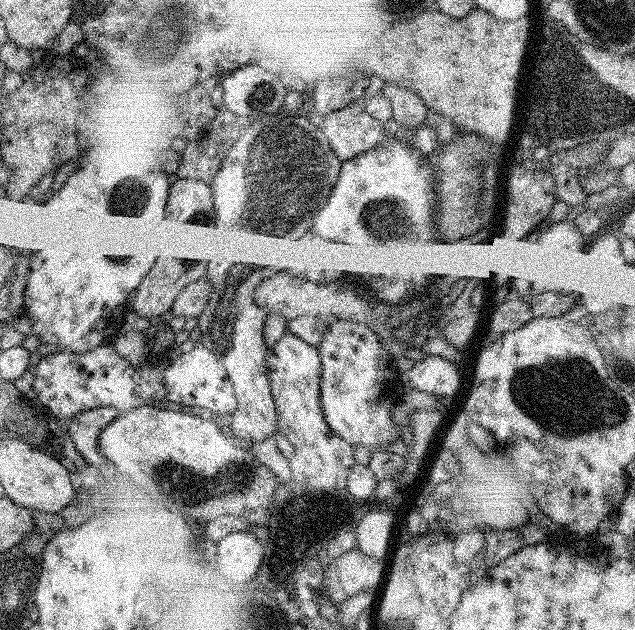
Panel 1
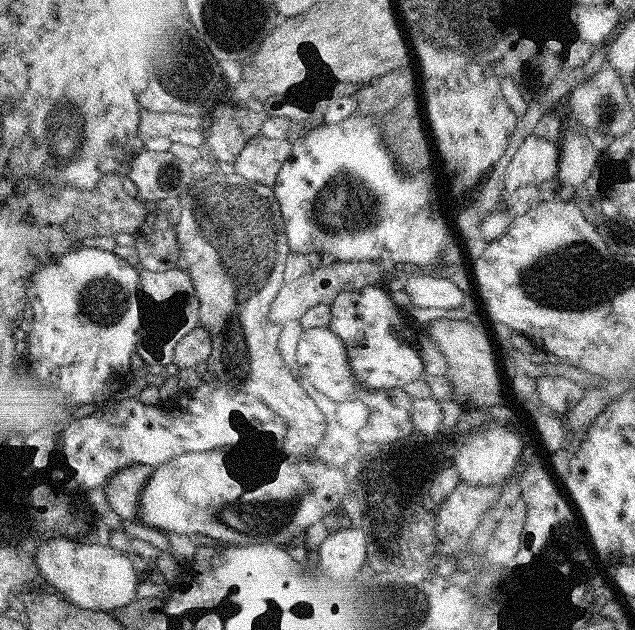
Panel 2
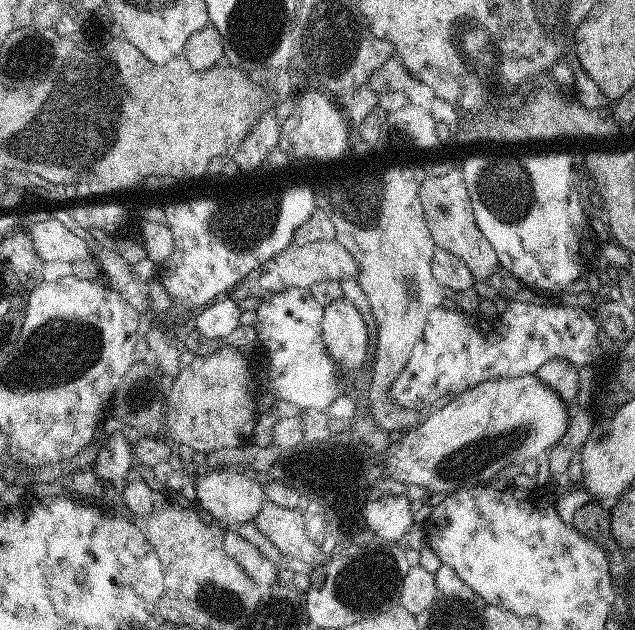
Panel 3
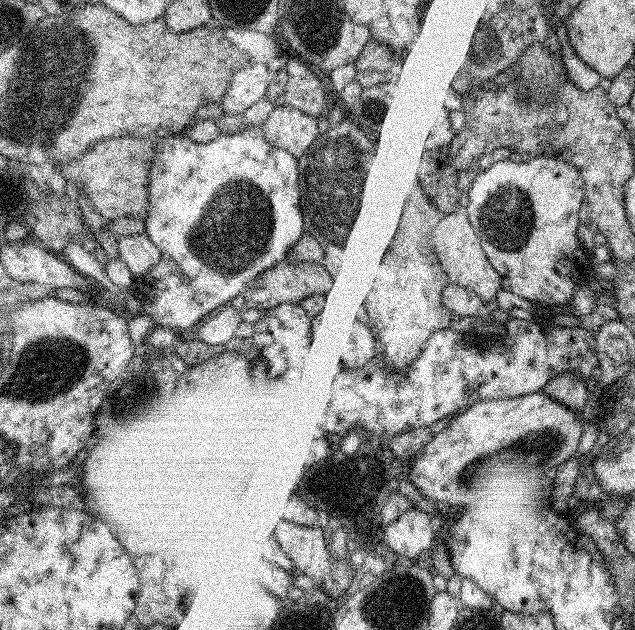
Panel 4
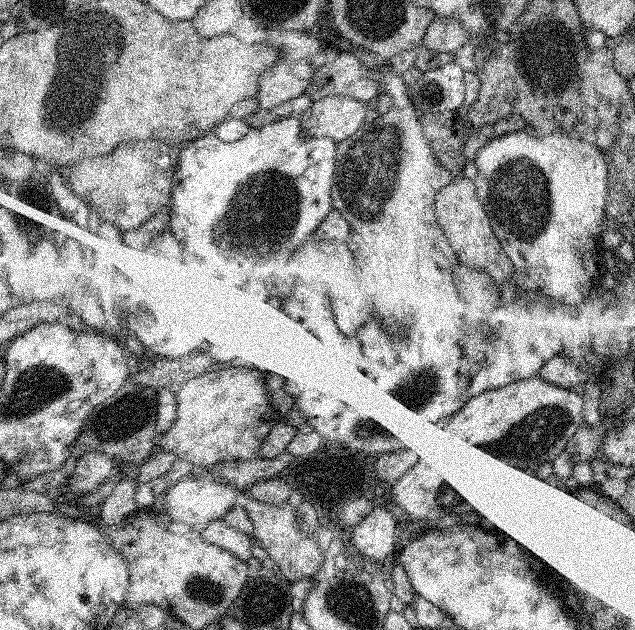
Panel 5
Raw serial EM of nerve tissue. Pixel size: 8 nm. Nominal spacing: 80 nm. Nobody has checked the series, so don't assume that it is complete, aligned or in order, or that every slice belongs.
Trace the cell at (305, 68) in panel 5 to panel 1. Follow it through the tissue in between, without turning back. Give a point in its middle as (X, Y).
(406, 106)

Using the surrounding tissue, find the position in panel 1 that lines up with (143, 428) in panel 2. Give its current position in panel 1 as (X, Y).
(118, 374)

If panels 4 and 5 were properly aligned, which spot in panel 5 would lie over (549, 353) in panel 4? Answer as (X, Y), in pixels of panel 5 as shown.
(546, 341)

